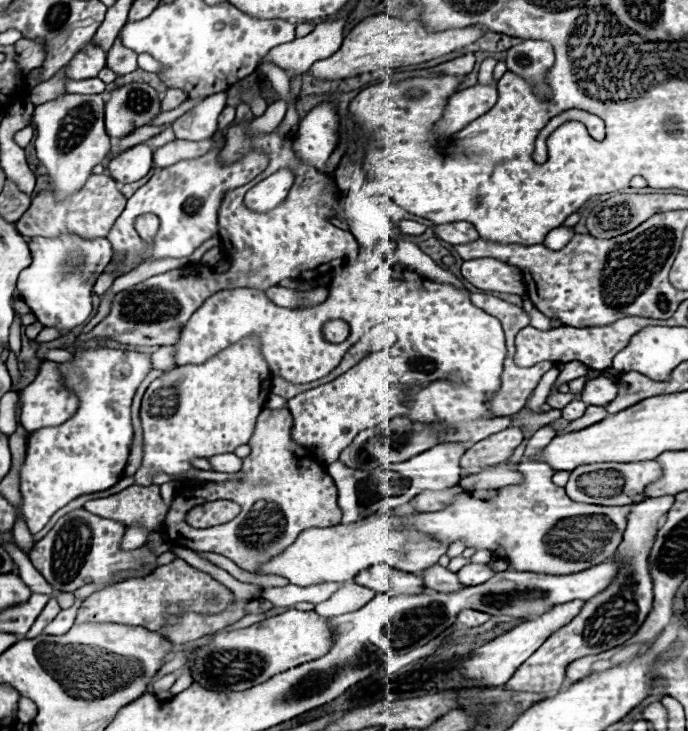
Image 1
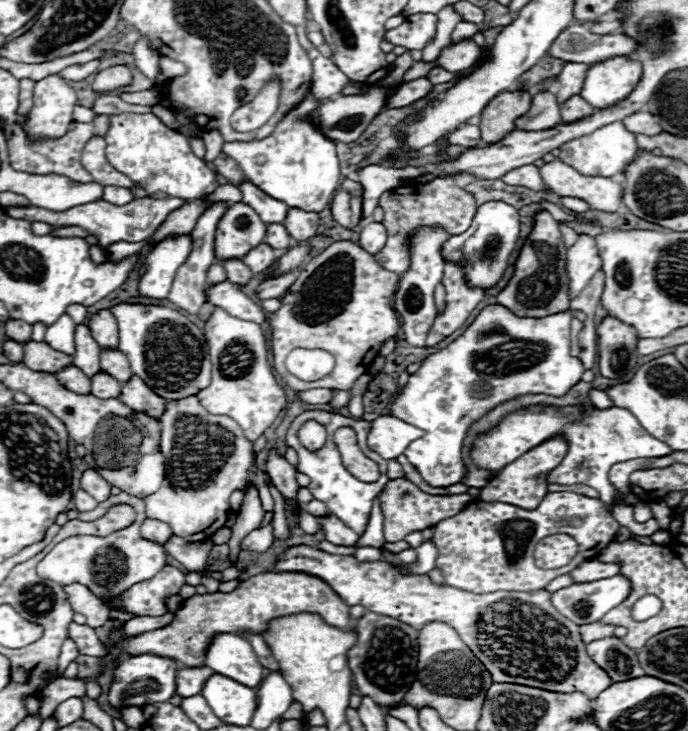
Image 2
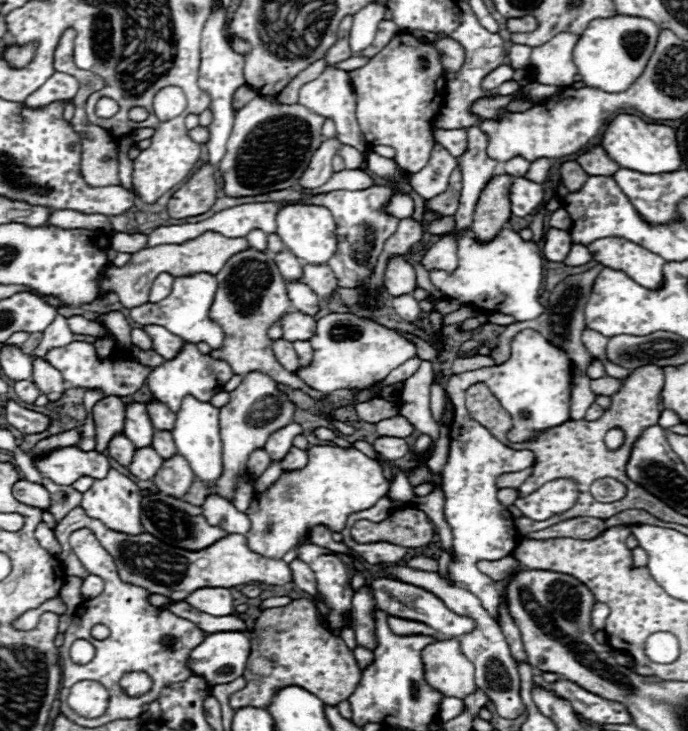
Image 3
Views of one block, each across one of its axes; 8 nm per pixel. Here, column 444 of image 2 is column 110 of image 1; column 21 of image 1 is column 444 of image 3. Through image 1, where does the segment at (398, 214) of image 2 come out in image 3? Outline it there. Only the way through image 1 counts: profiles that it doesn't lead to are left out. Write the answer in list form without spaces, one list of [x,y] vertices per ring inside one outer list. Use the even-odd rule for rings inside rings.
[[[448,216],[448,218],[438,218],[438,220],[430,222],[430,226],[428,226],[428,230],[430,230],[432,234],[446,234],[446,232],[450,232],[452,228],[454,228],[454,218],[452,218],[452,216]]]

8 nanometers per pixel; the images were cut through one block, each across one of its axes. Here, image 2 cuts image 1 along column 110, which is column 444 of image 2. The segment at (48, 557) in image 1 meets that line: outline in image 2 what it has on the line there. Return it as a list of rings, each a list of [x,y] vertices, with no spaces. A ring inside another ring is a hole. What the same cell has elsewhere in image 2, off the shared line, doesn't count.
[[[548,492],[536,510],[524,510],[524,508],[504,504],[504,502],[480,502],[480,500],[470,502],[458,516],[452,516],[450,520],[442,520],[436,524],[432,542],[438,548],[436,568],[444,574],[444,582],[454,588],[476,592],[476,594],[486,594],[486,592],[496,592],[496,590],[534,592],[534,590],[546,588],[548,582],[554,580],[556,576],[572,572],[582,560],[596,558],[610,542],[614,542],[618,530],[620,530],[618,522],[614,520],[612,512],[606,508],[606,504],[602,500],[588,498],[588,496],[574,494],[574,492]],[[552,534],[572,536],[578,542],[580,550],[572,558],[570,564],[566,564],[558,570],[542,570],[534,564],[534,548],[542,538],[552,536]]]

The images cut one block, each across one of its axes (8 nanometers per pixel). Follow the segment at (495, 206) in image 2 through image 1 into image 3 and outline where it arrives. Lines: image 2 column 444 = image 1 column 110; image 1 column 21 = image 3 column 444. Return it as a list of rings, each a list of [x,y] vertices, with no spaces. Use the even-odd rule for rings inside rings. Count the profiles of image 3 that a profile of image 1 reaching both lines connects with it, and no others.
[[[500,230],[498,236],[486,244],[470,236],[458,240],[458,268],[452,274],[432,270],[430,280],[444,292],[446,298],[460,298],[484,312],[510,314],[518,322],[534,320],[544,312],[538,302],[542,284],[542,254],[536,242],[526,242],[512,230]]]

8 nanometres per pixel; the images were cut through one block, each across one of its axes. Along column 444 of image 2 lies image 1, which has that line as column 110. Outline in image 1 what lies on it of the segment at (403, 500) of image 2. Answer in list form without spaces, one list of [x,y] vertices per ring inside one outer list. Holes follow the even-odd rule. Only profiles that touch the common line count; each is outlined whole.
[[[132,484],[130,488],[114,496],[90,500],[84,504],[84,508],[96,516],[118,520],[128,528],[138,522],[148,530],[156,530],[158,526],[162,526],[166,516],[166,504],[160,498],[158,486]]]

